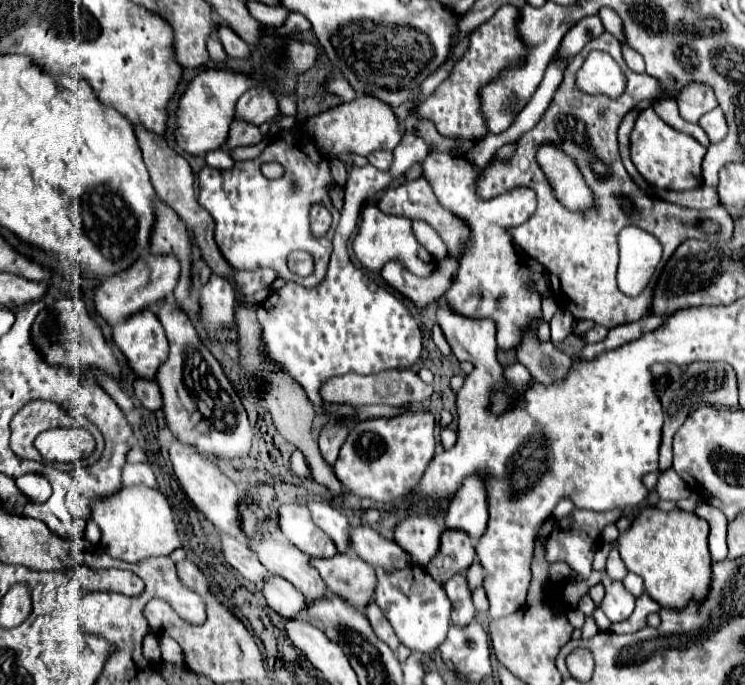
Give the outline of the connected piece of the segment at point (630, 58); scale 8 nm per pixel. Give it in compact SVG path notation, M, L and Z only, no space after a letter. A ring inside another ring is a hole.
M622 45L622 55L624 55L624 61L626 61L626 65L630 67L630 71L644 73L644 59L642 59L636 51L632 51L630 47Z

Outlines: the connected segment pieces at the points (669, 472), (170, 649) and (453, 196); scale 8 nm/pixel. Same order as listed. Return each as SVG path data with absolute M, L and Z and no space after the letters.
M666 469L666 471L660 473L656 491L658 491L660 499L664 499L664 501L686 499L686 497L690 497L690 493L692 493L692 491L688 491L686 483L676 475L674 469Z
M158 637L158 643L160 643L162 659L168 659L168 661L172 661L172 663L184 665L182 649L180 649L180 645L178 645L174 639L170 639L170 637Z
M430 151L424 159L424 177L432 183L432 189L442 207L462 217L470 229L472 237L466 245L466 251L460 261L458 275L446 293L446 303L456 315L464 315L470 319L492 319L496 323L498 347L510 349L520 343L520 335L532 319L540 319L540 295L534 289L528 289L530 271L524 265L524 257L520 257L514 249L510 227L522 225L536 209L536 195L532 189L518 187L510 193L480 199L476 195L476 183L484 173L482 167L472 167L468 159L456 157L450 153Z

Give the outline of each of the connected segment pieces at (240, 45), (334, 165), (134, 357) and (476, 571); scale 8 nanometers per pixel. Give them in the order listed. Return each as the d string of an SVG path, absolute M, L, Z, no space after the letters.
M218 25L216 33L218 33L218 39L220 39L220 43L224 45L224 49L230 57L234 57L234 59L248 57L248 53L250 53L248 45L228 25Z
M332 161L330 163L330 175L332 175L336 185L344 185L346 177L348 177L348 173L346 173L346 169L344 169L344 165L340 161Z
M144 309L132 317L128 317L126 321L122 321L120 325L114 327L114 343L116 347L122 351L122 355L128 361L128 367L142 379L152 381L158 367L168 359L168 341L164 335L164 329L158 321L158 317L150 311Z
M472 563L472 565L468 567L468 571L466 571L466 579L468 579L470 591L474 591L476 587L480 587L480 585L482 585L482 579L484 579L482 567L480 567L478 563Z

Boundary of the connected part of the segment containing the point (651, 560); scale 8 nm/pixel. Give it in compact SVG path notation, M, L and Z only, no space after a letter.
M648 507L642 509L640 515L634 519L632 527L618 537L618 551L626 569L644 579L646 593L652 595L656 603L660 603L662 607L672 607L676 611L682 611L684 607L688 607L688 603L692 601L702 603L708 597L708 587L712 579L712 559L706 539L708 539L708 523L696 517L694 513L686 513L680 509L664 513L654 507Z

